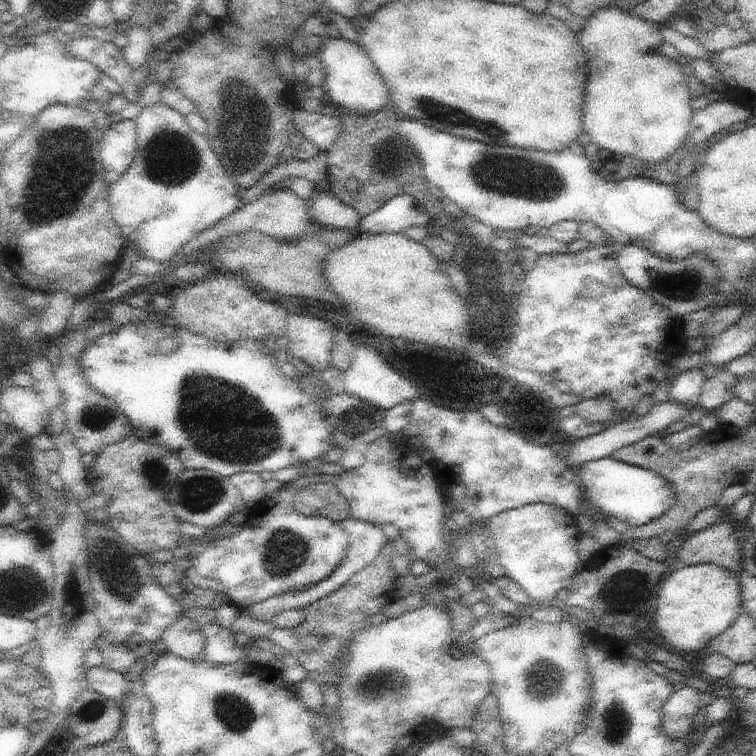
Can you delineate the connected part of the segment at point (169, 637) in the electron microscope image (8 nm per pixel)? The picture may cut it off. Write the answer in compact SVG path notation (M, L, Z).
M179 618L169 630L159 636L165 652L189 662L205 662L205 636L203 626L191 618Z

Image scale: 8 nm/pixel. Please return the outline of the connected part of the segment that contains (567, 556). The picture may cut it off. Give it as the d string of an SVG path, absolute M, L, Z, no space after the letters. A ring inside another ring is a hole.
M527 504L495 514L487 520L487 526L505 576L509 576L529 596L531 604L553 604L559 590L569 590L573 576L581 570L577 554L581 532L569 512L551 504Z

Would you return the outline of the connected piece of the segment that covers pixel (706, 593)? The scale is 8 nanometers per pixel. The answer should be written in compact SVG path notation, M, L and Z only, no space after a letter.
M695 564L695 566L677 566L671 576L661 582L657 594L655 626L663 642L675 650L695 652L713 642L719 634L729 630L737 618L743 614L741 600L741 578L721 566L713 564Z

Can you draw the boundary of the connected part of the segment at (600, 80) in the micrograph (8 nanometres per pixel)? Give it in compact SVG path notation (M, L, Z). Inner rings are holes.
M605 8L593 14L577 40L587 56L587 82L585 82L585 106L583 106L583 132L589 134L591 144L609 150L613 156L629 158L635 162L645 162L649 166L661 164L673 158L691 136L691 118L697 110L691 108L689 80L681 74L681 64L665 58L659 48L665 44L661 38L661 28L627 14L621 8Z

